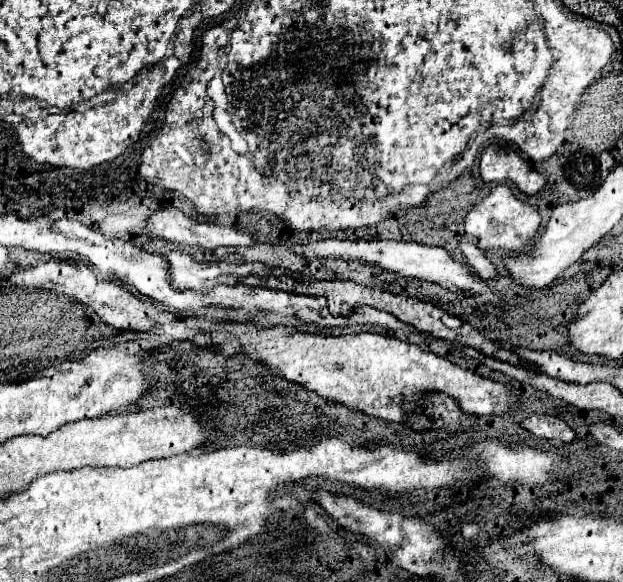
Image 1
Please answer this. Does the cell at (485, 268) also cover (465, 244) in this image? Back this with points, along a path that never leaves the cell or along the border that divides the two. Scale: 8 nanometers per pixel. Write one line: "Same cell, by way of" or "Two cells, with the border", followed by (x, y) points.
Same cell, by way of (473, 258)

